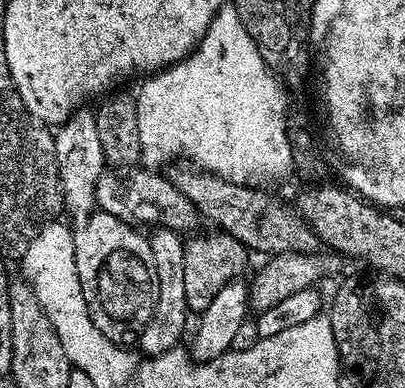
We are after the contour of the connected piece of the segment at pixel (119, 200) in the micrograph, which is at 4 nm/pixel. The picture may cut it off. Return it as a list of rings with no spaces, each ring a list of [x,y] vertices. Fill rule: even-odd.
[[[135,167],[128,172],[131,174],[124,181],[115,185],[115,177],[110,172],[104,171],[95,185],[95,203],[102,212],[121,219],[126,225],[151,225],[150,227],[160,229],[172,229],[180,235],[190,234],[200,228],[201,216],[198,210],[174,186],[167,175],[147,167]]]

